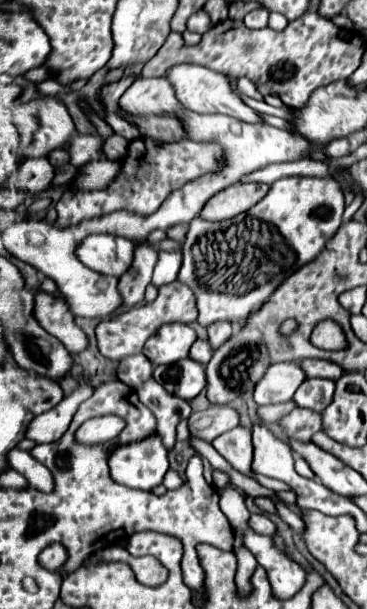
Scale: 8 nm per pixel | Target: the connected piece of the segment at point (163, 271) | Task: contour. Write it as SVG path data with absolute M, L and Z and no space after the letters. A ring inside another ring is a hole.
M160 251L158 253L158 263L156 263L156 269L154 269L152 283L156 287L160 287L164 283L172 283L172 279L176 279L176 275L178 275L180 263L182 263L182 253Z

